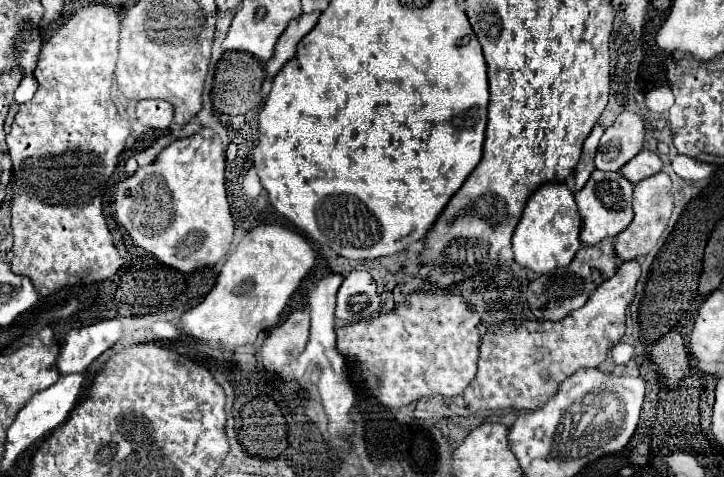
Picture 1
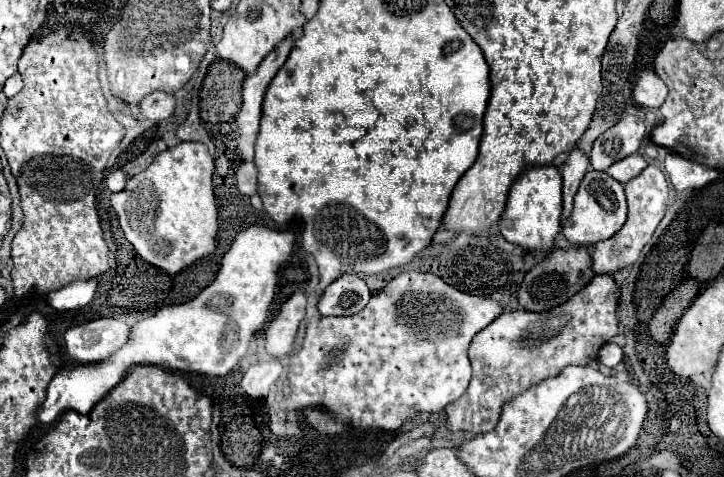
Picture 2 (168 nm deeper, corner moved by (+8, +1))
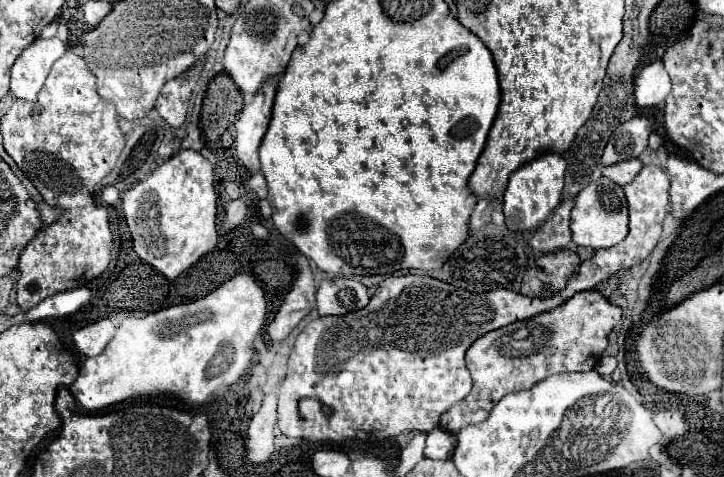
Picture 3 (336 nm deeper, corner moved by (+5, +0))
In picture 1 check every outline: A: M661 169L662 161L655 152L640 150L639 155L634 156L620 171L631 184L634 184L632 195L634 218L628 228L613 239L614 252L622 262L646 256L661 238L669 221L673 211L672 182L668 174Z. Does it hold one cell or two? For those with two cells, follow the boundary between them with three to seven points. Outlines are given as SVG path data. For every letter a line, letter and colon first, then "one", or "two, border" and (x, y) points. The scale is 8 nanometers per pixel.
A: two, border (661, 172), (657, 171), (634, 184)

